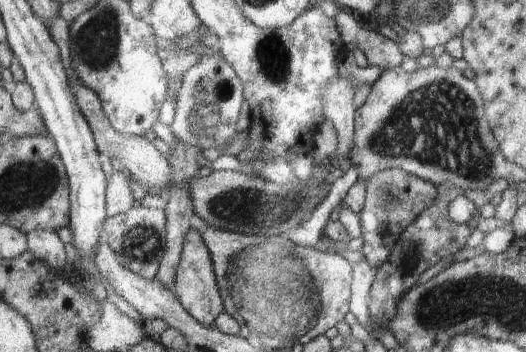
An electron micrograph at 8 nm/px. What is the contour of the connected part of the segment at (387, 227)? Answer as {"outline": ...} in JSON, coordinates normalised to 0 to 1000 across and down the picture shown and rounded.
{"outline":[[[760,477],[730,483],[711,494],[694,520],[694,574],[683,605],[686,673],[692,696],[684,730],[696,739],[707,764],[719,764],[741,730],[741,716],[759,668],[779,631],[808,597],[831,563],[831,526],[814,509],[764,486]]]}

